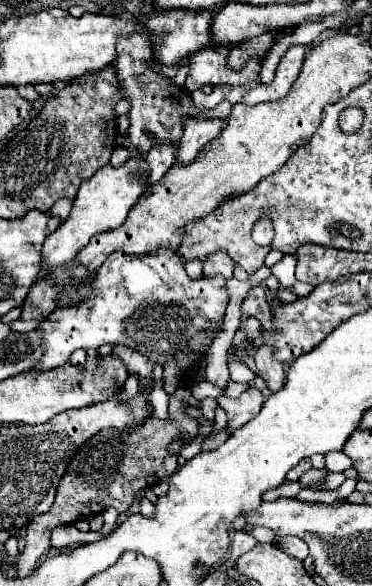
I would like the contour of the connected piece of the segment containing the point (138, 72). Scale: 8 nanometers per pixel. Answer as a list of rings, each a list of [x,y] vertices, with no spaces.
[[[135,29],[131,37],[119,37],[115,69],[119,83],[125,89],[125,99],[131,101],[131,111],[129,111],[131,127],[127,135],[133,147],[137,147],[141,155],[145,155],[157,143],[177,143],[183,133],[183,121],[187,117],[223,117],[223,119],[229,117],[233,105],[227,99],[223,99],[215,109],[197,111],[191,93],[175,85],[169,77],[157,73],[149,59],[151,59],[151,47],[139,29]]]

